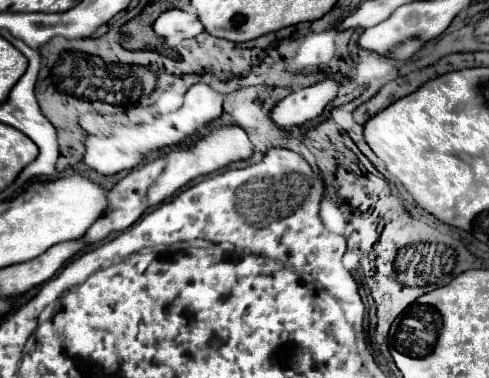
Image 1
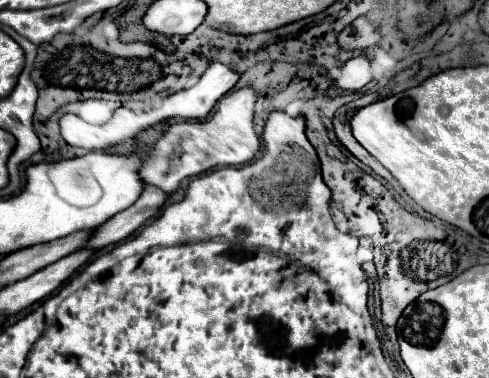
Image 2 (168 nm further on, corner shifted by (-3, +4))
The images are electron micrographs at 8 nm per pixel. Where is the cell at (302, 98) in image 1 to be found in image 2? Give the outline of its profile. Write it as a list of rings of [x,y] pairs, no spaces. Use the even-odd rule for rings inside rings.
[[[360,55],[360,57],[350,59],[342,69],[338,69],[338,79],[334,81],[334,85],[338,89],[358,91],[366,83],[370,83],[370,81],[372,81],[372,63],[370,63],[370,57]]]

